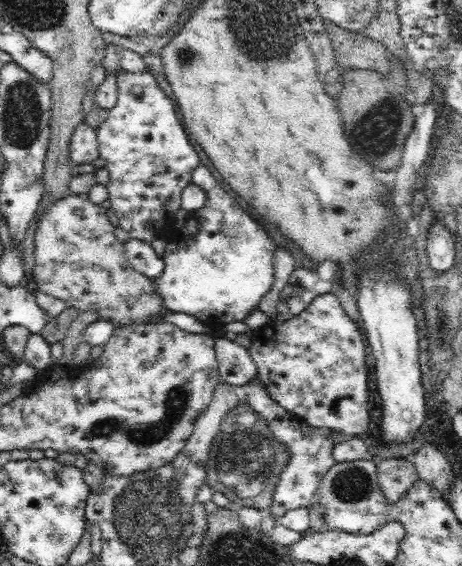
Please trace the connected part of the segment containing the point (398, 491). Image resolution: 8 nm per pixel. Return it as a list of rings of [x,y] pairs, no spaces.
[[[385,457],[377,463],[377,480],[389,503],[398,501],[418,479],[410,457]]]

